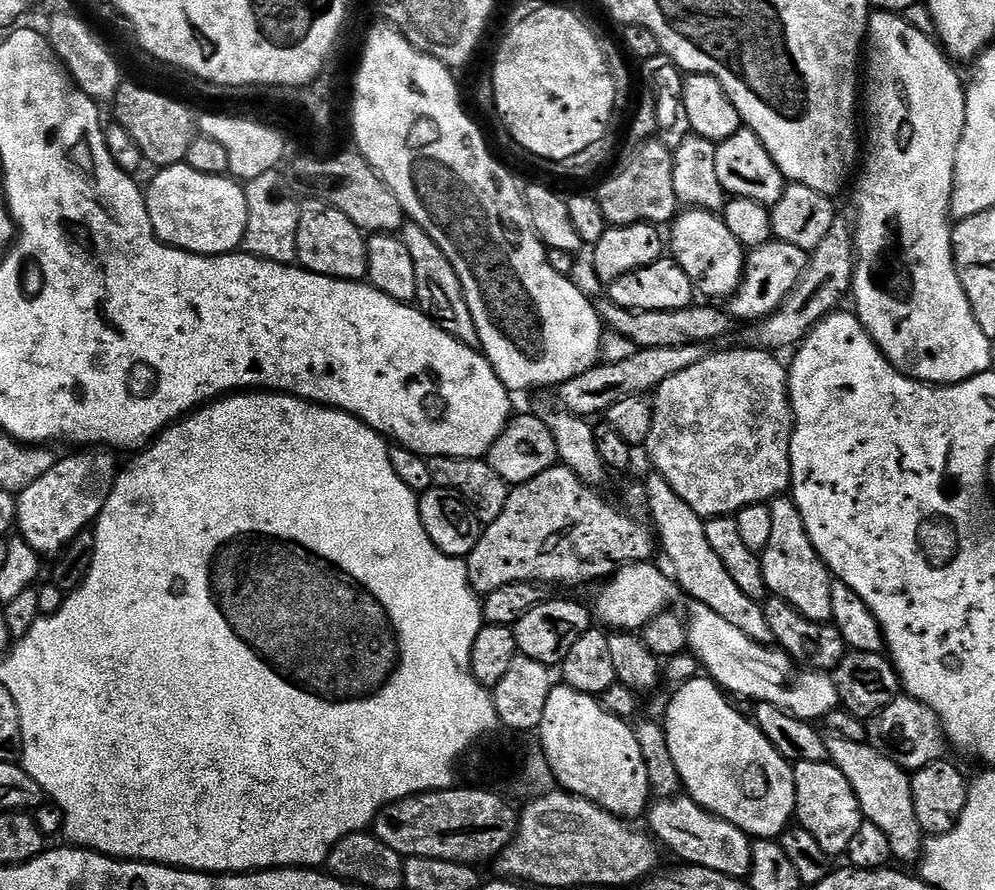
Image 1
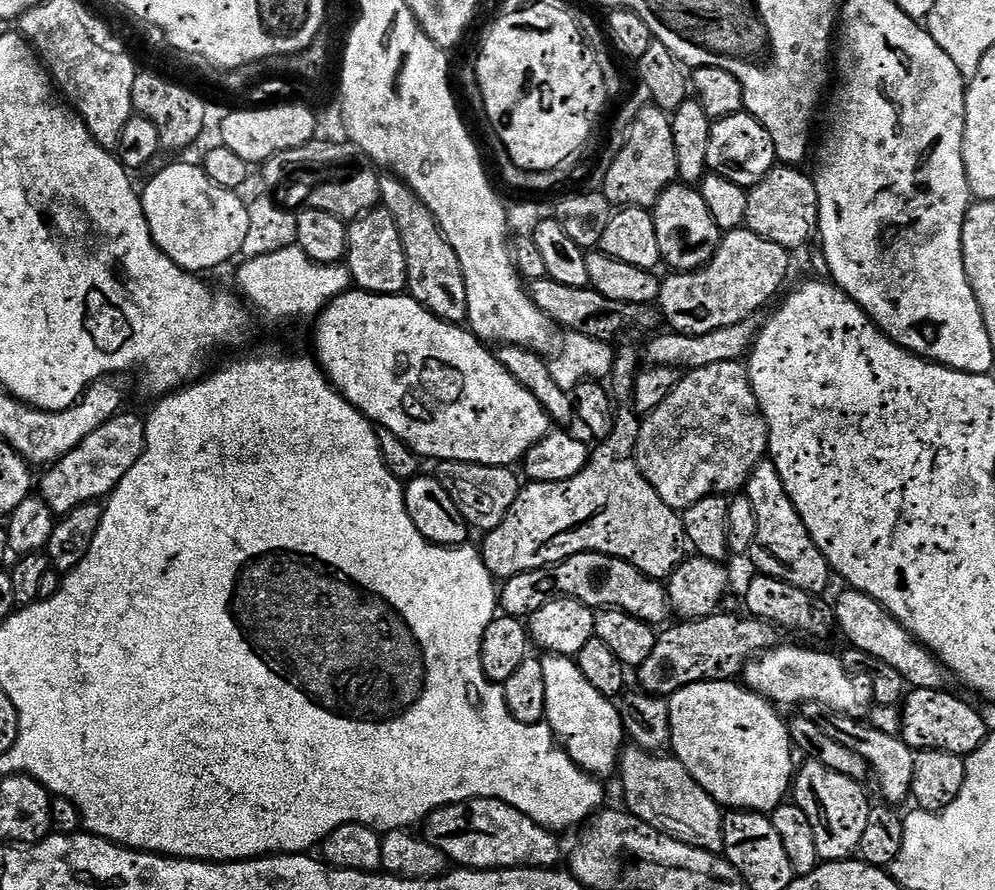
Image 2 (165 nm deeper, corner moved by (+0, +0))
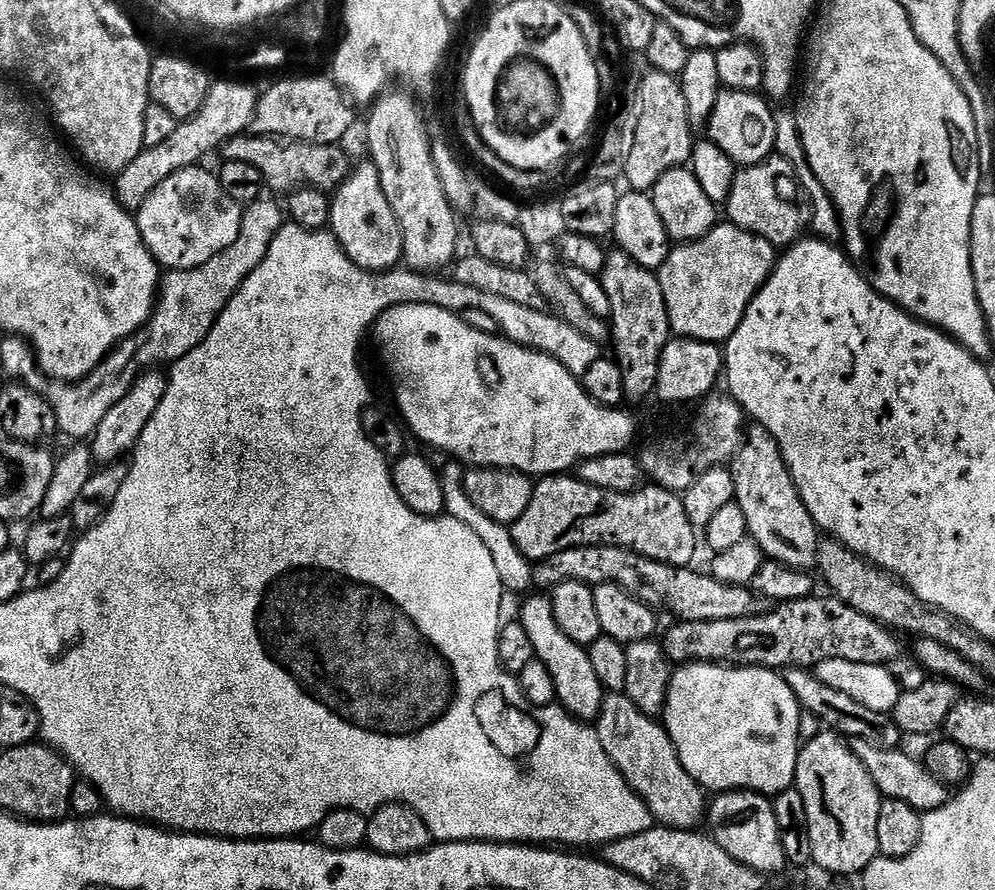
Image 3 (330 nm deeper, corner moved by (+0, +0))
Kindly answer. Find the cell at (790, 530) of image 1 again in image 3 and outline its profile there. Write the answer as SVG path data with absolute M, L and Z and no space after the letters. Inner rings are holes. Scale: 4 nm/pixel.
M753 423L745 431L744 441L740 443L730 467L736 495L734 502L742 506L748 535L762 549L765 557L791 568L815 569L822 533L810 510L806 510L806 502L802 502L798 486L770 430Z

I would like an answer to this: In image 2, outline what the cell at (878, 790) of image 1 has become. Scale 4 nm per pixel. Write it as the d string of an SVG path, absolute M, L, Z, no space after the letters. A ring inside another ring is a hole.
M810 702L803 705L802 714L818 725L834 742L842 742L842 746L850 746L868 764L869 769L880 779L880 792L885 796L887 803L892 806L900 806L904 799L908 800L912 795L912 779L914 778L914 766L917 753L900 736L882 734L874 725L864 720L855 720L849 716L843 716L838 710L830 710L830 706Z

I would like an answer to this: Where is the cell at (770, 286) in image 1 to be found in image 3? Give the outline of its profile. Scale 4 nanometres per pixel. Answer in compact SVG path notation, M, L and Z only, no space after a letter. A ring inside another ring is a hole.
M731 222L717 223L701 240L684 242L673 247L666 262L658 270L662 298L666 298L666 310L673 333L685 340L701 340L711 344L727 342L734 330L738 330L750 302L760 293L760 287L772 277L777 259L777 248L766 242L766 238L742 230Z

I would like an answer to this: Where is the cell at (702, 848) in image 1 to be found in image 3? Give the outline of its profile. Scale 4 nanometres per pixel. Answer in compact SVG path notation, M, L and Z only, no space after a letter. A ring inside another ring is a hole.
M610 692L605 695L602 702L602 710L594 721L594 727L598 738L602 742L602 750L614 762L614 766L619 770L626 782L636 793L644 799L653 817L665 828L687 828L696 830L703 825L706 820L706 800L704 804L705 789L700 787L690 774L686 774L686 766L682 766L682 758L678 758L678 750L674 742L668 737L668 730L659 719L642 714L638 706L625 696L623 692Z

